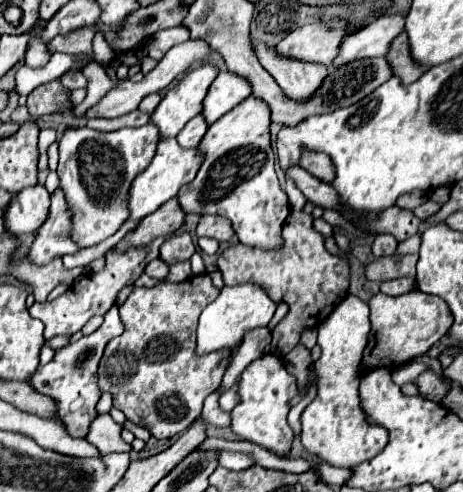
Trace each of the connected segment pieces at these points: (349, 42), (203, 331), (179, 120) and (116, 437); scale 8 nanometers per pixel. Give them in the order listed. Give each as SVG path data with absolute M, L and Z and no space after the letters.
M402 13L384 15L372 25L364 27L362 31L350 35L342 45L340 53L334 61L334 65L344 65L344 61L354 61L356 57L380 57L386 55L392 41L404 31L404 19Z
M240 283L232 287L224 287L214 303L210 303L202 315L198 325L198 353L212 353L222 347L232 349L242 343L246 331L254 327L266 327L276 311L276 303L266 295L266 291L254 283Z
M204 63L186 73L160 101L150 121L160 129L162 137L176 137L182 127L202 111L202 101L208 93L208 87L218 75L218 67Z
M98 415L92 423L92 429L88 433L88 441L98 447L98 451L102 455L110 455L110 453L120 453L120 451L130 451L130 445L122 441L120 437L120 431L122 427L112 421L110 415Z

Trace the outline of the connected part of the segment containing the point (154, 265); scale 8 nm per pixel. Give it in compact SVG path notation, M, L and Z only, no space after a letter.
M154 259L146 267L146 275L150 275L152 279L164 279L168 275L168 265L164 265L164 261L160 259Z

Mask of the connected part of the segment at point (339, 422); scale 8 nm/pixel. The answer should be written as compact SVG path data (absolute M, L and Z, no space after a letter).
M348 295L318 327L318 345L322 357L314 363L318 371L318 395L302 413L302 445L322 461L336 467L354 467L378 455L388 443L386 429L366 423L360 409L358 363L368 341L370 319L368 305L354 295Z

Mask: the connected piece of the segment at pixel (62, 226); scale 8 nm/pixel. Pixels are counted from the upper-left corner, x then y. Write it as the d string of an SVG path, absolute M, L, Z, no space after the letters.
M58 189L52 195L50 205L50 217L48 221L38 229L38 235L28 251L28 259L32 263L48 263L52 257L62 257L68 253L76 253L76 245L72 245L72 239L68 237L68 207L64 205L64 193Z

